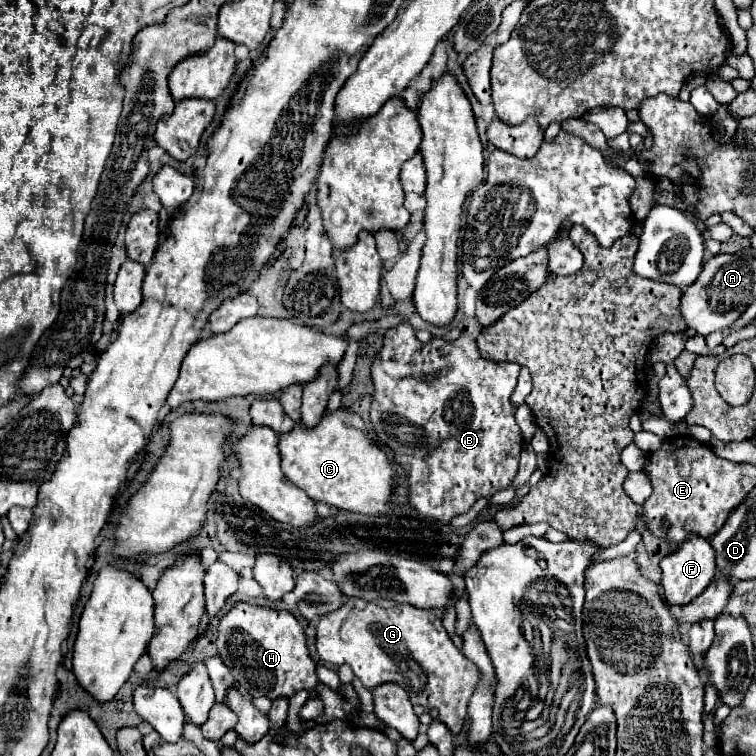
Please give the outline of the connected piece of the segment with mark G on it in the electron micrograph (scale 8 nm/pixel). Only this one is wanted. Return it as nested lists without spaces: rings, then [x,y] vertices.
[[[349,597],[343,607],[339,607],[337,611],[331,611],[331,613],[327,613],[325,617],[319,619],[319,623],[317,623],[317,651],[319,651],[321,659],[325,659],[327,663],[333,663],[333,665],[351,665],[355,677],[359,677],[361,683],[363,683],[367,689],[375,689],[375,687],[381,685],[381,683],[397,683],[397,685],[401,685],[401,687],[407,691],[407,695],[409,695],[409,699],[411,699],[413,705],[421,705],[421,707],[425,707],[425,709],[437,709],[437,711],[439,711],[437,719],[439,719],[441,723],[445,723],[447,729],[453,731],[453,735],[461,733],[463,723],[465,723],[465,717],[467,717],[469,697],[471,697],[471,693],[473,693],[473,689],[475,689],[475,685],[477,685],[477,681],[479,681],[479,669],[475,667],[475,663],[471,663],[471,661],[453,645],[453,641],[449,639],[445,627],[441,625],[441,617],[439,617],[437,613],[427,611],[427,609],[421,611],[421,609],[417,609],[417,607],[411,607],[411,605],[395,605],[395,607],[391,607],[391,609],[383,609],[383,607],[379,607],[379,605],[371,603],[371,601],[357,599],[357,597]]]

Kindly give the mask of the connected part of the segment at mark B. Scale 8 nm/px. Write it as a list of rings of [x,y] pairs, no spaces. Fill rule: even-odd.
[[[397,325],[385,333],[383,347],[371,373],[375,385],[371,405],[373,429],[379,441],[395,451],[395,461],[401,469],[407,471],[411,485],[409,501],[419,513],[449,523],[455,515],[469,511],[477,499],[491,499],[497,491],[511,487],[519,471],[519,453],[523,445],[523,435],[515,421],[515,407],[509,401],[517,385],[519,365],[481,359],[477,343],[469,335],[461,335],[453,343],[443,339],[421,343],[415,339],[413,327]],[[429,375],[433,375],[433,381],[423,381]],[[377,377],[389,379],[387,383],[377,383]]]

